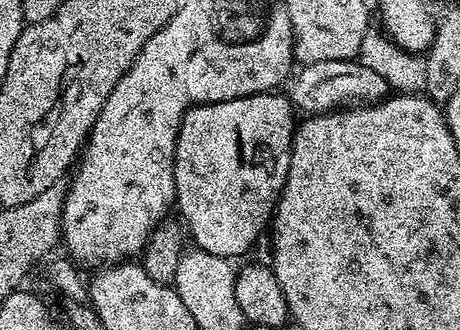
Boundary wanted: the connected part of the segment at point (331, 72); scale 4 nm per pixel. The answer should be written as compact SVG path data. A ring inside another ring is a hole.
M318 60L317 63L300 66L283 83L282 92L292 106L304 114L334 112L353 104L374 103L384 99L390 87L376 71L365 67L358 60Z

